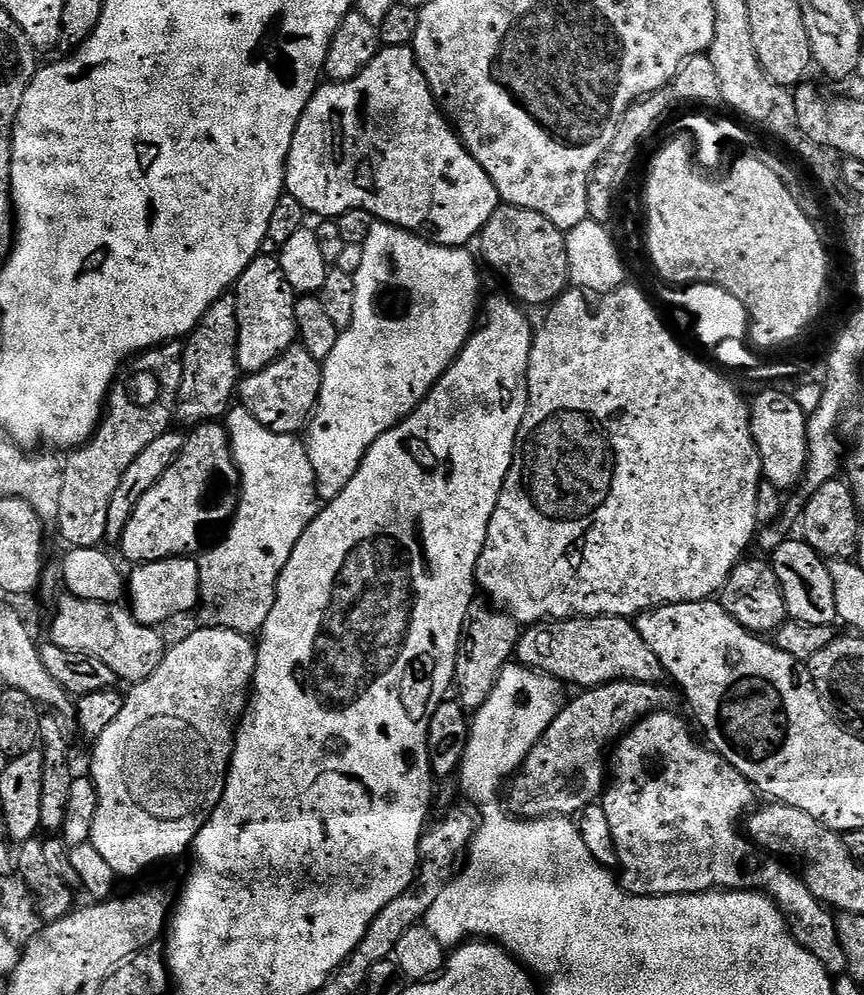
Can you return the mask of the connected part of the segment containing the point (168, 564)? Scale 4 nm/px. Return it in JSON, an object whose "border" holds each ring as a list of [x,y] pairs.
{"border":[[[182,556],[133,567],[128,582],[128,606],[135,620],[156,628],[179,613],[190,611],[195,604],[197,607],[201,603],[198,568],[195,559]]]}

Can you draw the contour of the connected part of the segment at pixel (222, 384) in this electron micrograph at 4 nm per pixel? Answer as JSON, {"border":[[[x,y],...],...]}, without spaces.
{"border":[[[225,294],[202,314],[196,329],[188,333],[183,341],[182,386],[176,392],[177,425],[206,424],[216,422],[227,413],[238,392],[238,381],[242,373],[238,362],[238,314],[236,297]]]}

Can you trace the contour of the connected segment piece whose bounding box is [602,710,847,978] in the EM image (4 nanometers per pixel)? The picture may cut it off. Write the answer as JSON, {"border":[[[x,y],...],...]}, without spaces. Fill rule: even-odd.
{"border":[[[672,710],[649,712],[647,716],[642,717],[637,724],[633,725],[632,728],[628,729],[616,740],[610,752],[610,775],[607,777],[606,787],[602,793],[602,807],[607,821],[610,822],[610,834],[616,847],[616,864],[618,869],[620,868],[618,879],[621,888],[625,892],[631,892],[634,896],[689,896],[695,892],[714,892],[717,890],[726,892],[763,892],[764,895],[769,896],[776,903],[776,908],[784,915],[788,930],[792,933],[797,943],[810,954],[814,954],[814,958],[818,958],[818,962],[824,964],[829,976],[839,978],[845,975],[847,970],[846,956],[839,948],[838,936],[835,932],[836,916],[818,898],[814,898],[814,894],[810,894],[810,890],[800,876],[799,871],[793,870],[787,863],[781,862],[779,859],[767,854],[761,854],[755,844],[745,839],[741,829],[740,832],[736,829],[739,824],[741,827],[746,813],[753,807],[752,796],[754,797],[754,789],[751,782],[742,774],[738,774],[738,770],[734,770],[734,766],[727,764],[720,755],[712,751],[711,747],[705,746],[699,739],[696,741],[688,733],[687,726],[674,713],[675,711]]]}

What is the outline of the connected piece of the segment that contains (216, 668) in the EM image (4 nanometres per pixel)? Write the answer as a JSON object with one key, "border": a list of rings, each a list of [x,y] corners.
{"border":[[[197,627],[196,632],[189,634],[185,640],[180,640],[176,645],[165,651],[162,662],[150,678],[140,684],[131,685],[130,691],[125,695],[122,710],[118,710],[118,718],[102,730],[102,734],[94,742],[96,748],[92,752],[92,769],[90,775],[96,793],[98,794],[98,810],[94,810],[91,844],[98,854],[102,854],[106,866],[115,872],[117,877],[136,876],[171,856],[180,856],[189,851],[202,826],[210,818],[210,814],[218,806],[228,781],[228,765],[232,763],[232,745],[236,742],[236,729],[244,716],[244,709],[248,707],[248,698],[252,691],[252,675],[256,673],[256,644],[247,635],[236,633],[228,629],[208,629]]]}

